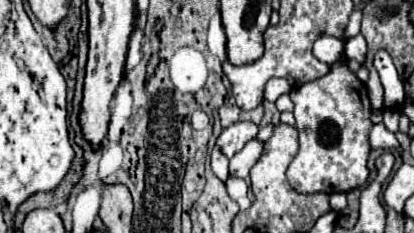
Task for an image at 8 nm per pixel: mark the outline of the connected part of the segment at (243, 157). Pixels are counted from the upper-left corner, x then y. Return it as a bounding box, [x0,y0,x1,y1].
[229,138,263,178]

